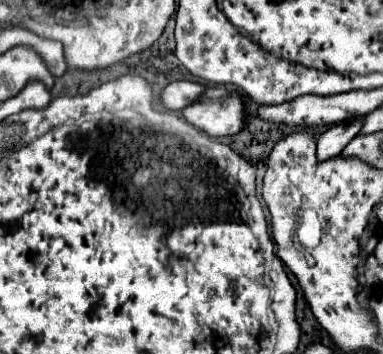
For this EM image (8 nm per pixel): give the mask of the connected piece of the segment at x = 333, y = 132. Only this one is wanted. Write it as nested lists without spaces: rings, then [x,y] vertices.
[[[361,118],[327,128],[317,140],[317,158],[327,160],[327,158],[339,156],[343,152],[343,148],[361,132],[361,128],[363,128]]]

